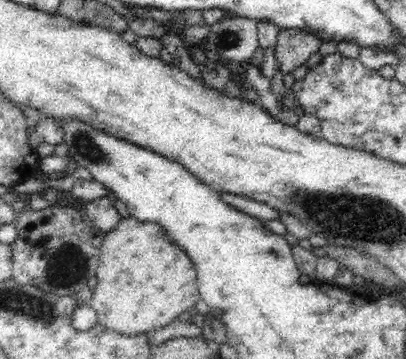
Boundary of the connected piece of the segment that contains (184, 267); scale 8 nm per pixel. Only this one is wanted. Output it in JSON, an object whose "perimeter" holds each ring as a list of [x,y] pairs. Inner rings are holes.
{"perimeter":[[[123,217],[106,233],[99,262],[97,286],[88,304],[97,313],[97,323],[119,335],[147,335],[163,329],[191,314],[200,300],[195,265],[153,222]]]}

